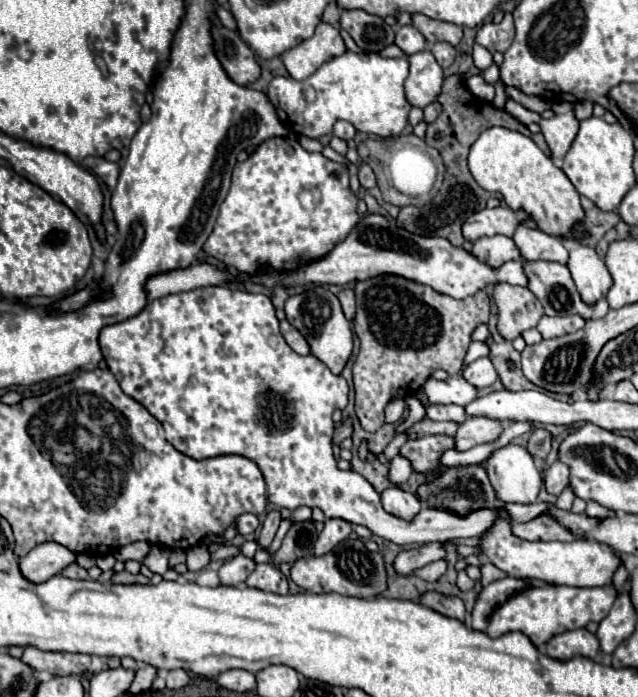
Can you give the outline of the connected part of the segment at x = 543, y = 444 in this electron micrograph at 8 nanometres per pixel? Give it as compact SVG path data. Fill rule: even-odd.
M536 428L530 436L530 442L528 442L530 454L536 458L546 458L550 448L552 448L552 434L544 428Z

